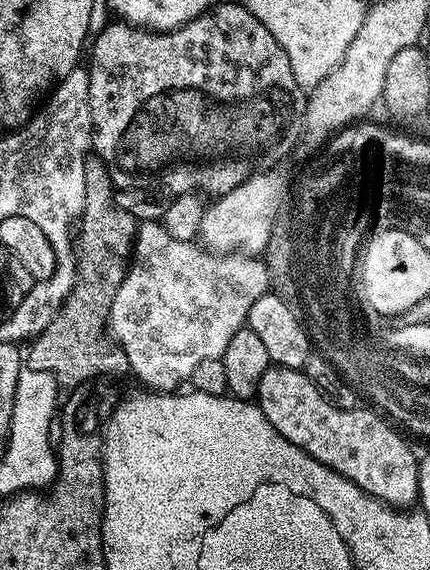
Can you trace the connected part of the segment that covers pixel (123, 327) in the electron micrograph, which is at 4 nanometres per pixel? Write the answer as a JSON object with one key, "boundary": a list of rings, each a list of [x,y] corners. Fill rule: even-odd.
{"boundary":[[[145,220],[136,230],[128,274],[110,307],[107,332],[120,344],[127,368],[132,368],[133,375],[152,391],[179,390],[183,381],[191,382],[194,367],[202,359],[224,356],[220,349],[212,349],[212,313],[206,315],[208,331],[200,337],[198,327],[204,321],[204,309],[198,309],[196,301],[192,251],[196,245],[195,240],[172,238],[159,220]]]}

